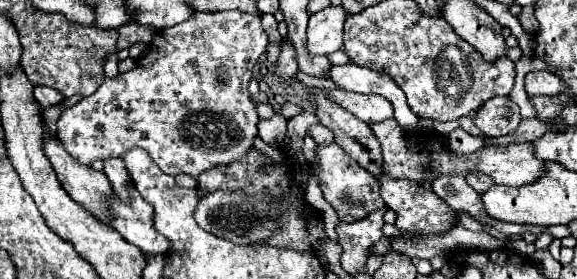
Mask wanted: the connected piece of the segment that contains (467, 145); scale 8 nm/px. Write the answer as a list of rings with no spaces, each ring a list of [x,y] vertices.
[[[462,128],[452,130],[450,134],[446,134],[446,138],[450,140],[450,146],[452,150],[456,150],[456,154],[472,154],[474,150],[480,150],[484,146],[484,138],[470,136]]]

